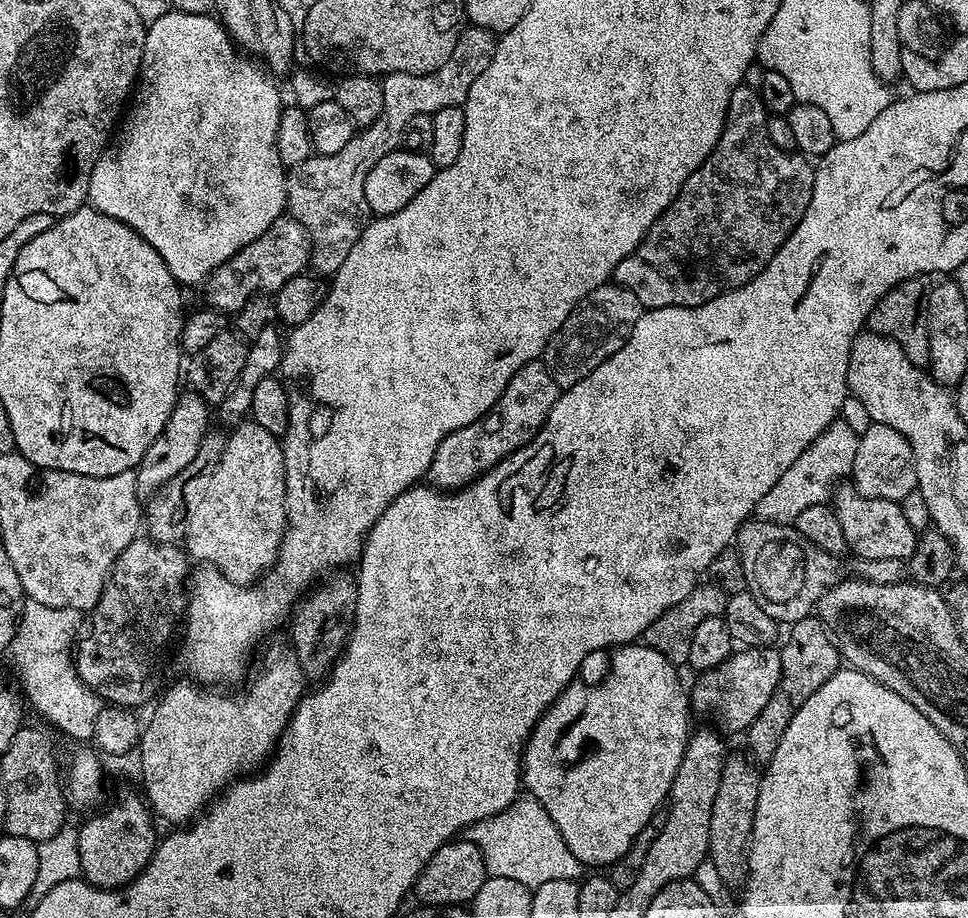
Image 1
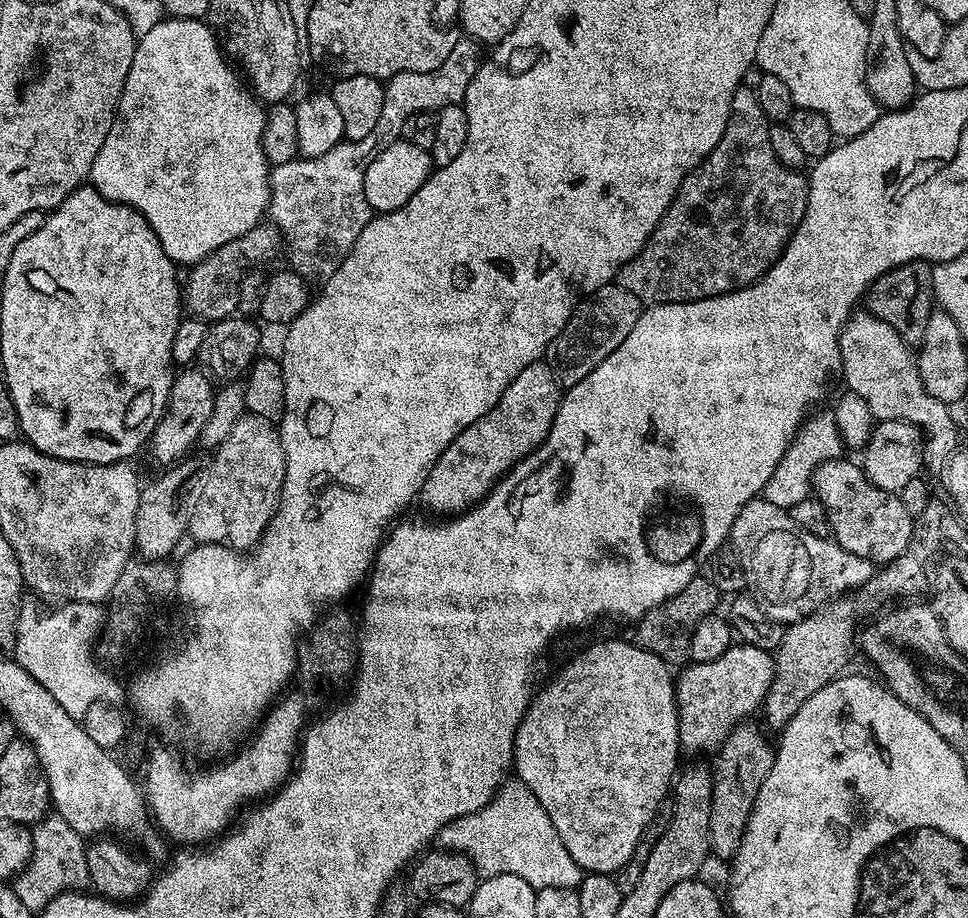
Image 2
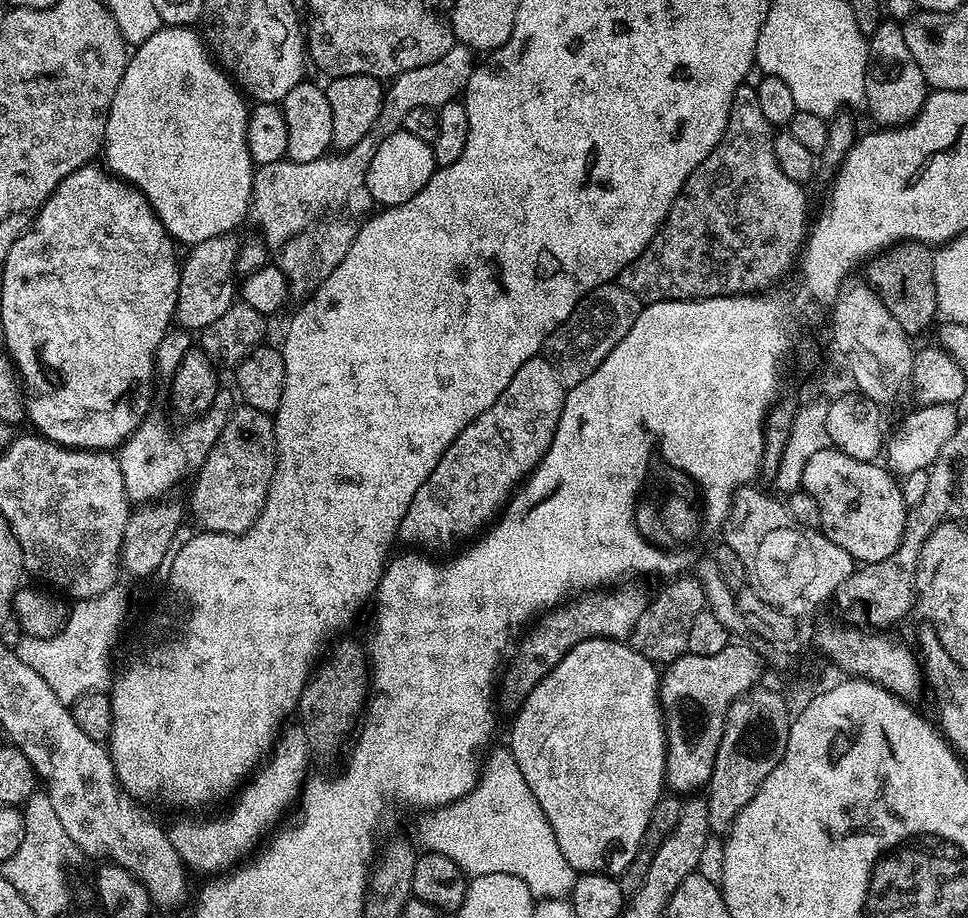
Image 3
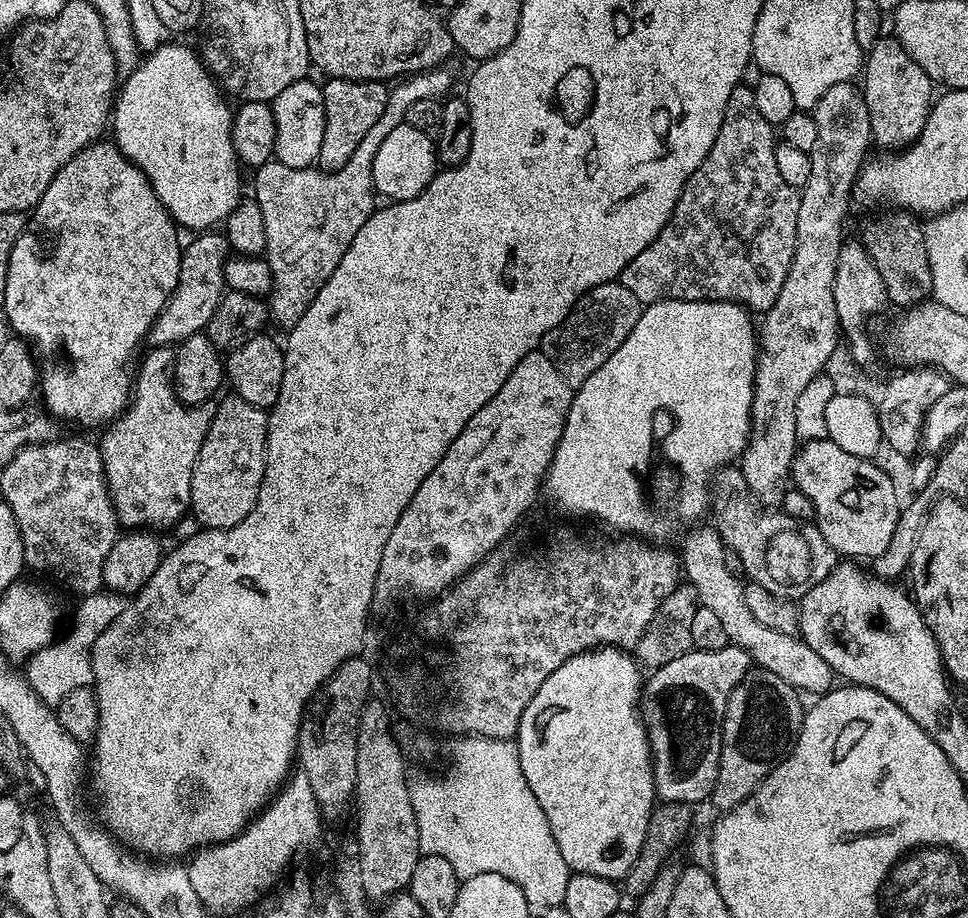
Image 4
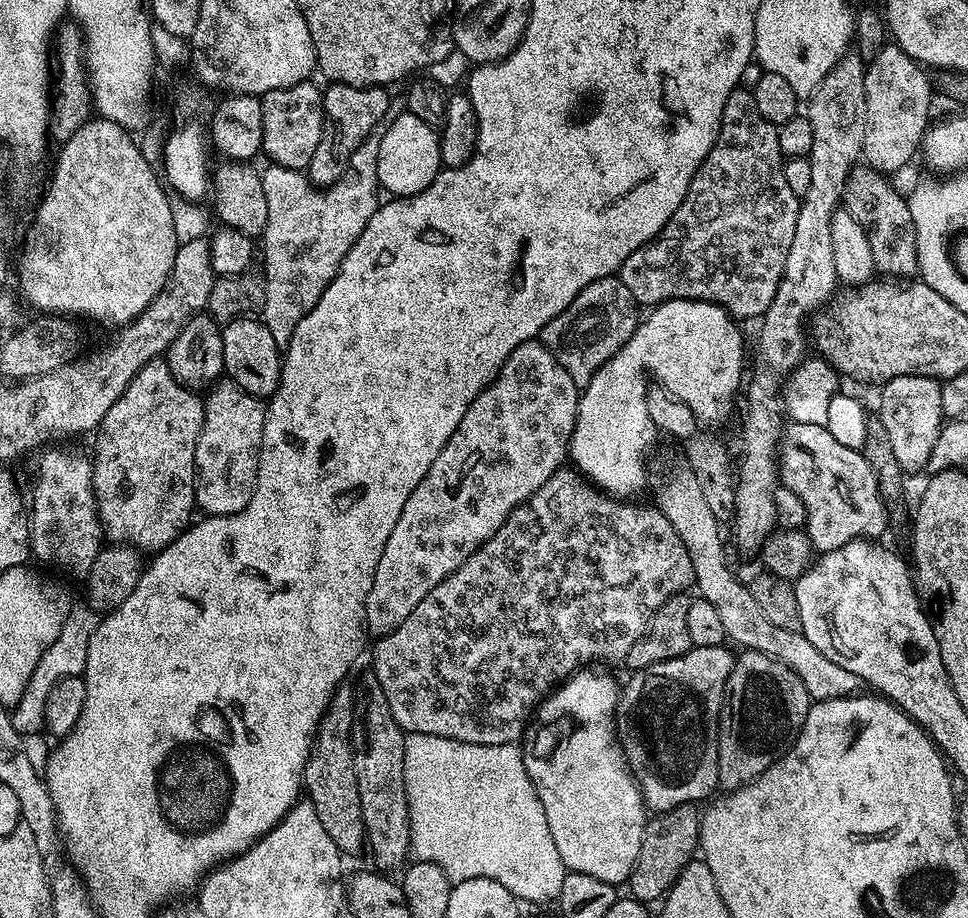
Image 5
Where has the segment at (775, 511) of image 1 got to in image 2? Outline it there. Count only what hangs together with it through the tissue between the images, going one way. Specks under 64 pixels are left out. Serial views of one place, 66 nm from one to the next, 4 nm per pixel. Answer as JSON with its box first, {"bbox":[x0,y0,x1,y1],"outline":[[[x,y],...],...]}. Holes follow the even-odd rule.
{"bbox":[762,410,846,510],"outline":[[[832,410],[818,412],[809,415],[801,424],[800,431],[792,439],[792,444],[786,450],[782,462],[778,462],[770,482],[766,482],[762,496],[774,506],[790,510],[798,506],[798,502],[809,499],[813,495],[812,475],[815,474],[816,467],[828,460],[839,460],[845,455],[846,445],[839,434],[834,412]]]}

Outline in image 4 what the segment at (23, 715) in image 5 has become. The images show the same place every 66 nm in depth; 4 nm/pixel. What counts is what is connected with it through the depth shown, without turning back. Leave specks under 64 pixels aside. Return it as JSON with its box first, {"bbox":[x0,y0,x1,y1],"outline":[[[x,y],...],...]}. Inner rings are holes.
{"bbox":[26,590,126,706],"outline":[[[101,590],[89,592],[83,597],[84,600],[76,608],[72,616],[72,629],[68,633],[47,644],[42,650],[38,650],[26,661],[26,675],[28,685],[42,698],[42,702],[53,706],[60,704],[70,690],[87,688],[92,684],[92,647],[98,642],[98,634],[122,614],[126,603],[123,595]]]}

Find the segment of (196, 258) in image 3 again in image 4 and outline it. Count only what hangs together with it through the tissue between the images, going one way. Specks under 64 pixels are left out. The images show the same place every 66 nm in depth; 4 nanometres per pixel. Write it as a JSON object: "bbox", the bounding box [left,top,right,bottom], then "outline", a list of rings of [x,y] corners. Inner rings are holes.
{"bbox":[146,230,230,346],"outline":[[[204,230],[193,236],[196,237],[189,244],[187,241],[180,253],[178,286],[172,291],[172,296],[152,323],[152,329],[147,334],[146,340],[149,345],[176,346],[181,340],[204,332],[210,318],[214,318],[220,300],[225,294],[224,262],[230,252],[225,233],[220,230]]]}

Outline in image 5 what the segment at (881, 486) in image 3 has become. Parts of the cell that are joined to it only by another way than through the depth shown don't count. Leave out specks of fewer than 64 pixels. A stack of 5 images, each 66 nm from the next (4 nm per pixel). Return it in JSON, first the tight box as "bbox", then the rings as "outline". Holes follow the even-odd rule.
{"bbox":[778,422,890,554],"outline":[[[792,422],[785,427],[784,434],[780,437],[778,480],[783,487],[794,490],[794,494],[802,498],[808,519],[806,525],[808,540],[817,553],[823,554],[830,550],[838,550],[855,540],[880,538],[876,536],[882,535],[888,528],[890,508],[882,498],[876,472],[870,466],[867,456],[861,449],[842,446],[825,426]]]}

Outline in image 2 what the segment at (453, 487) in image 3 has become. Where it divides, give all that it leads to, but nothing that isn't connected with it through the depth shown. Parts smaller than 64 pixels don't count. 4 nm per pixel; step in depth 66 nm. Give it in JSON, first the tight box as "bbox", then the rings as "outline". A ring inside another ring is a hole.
{"bbox":[419,362,562,518],"outline":[[[537,362],[526,366],[506,394],[478,422],[466,426],[450,446],[434,462],[426,482],[420,487],[419,503],[429,508],[429,513],[451,518],[467,512],[472,505],[487,496],[500,477],[505,476],[519,460],[525,460],[539,448],[546,438],[560,405],[562,385],[556,380],[548,365]]]}

